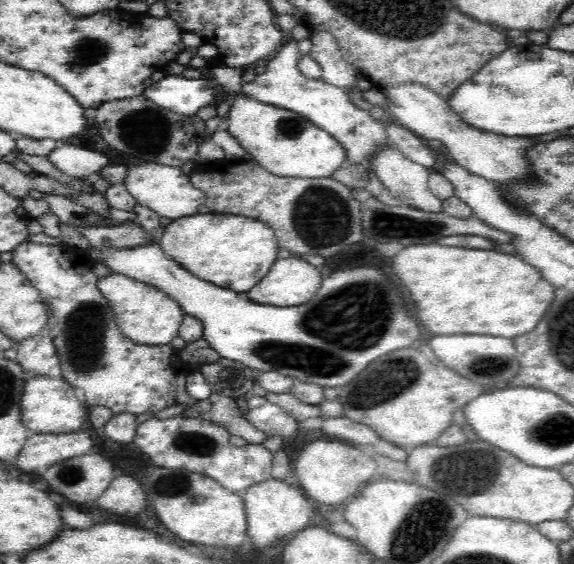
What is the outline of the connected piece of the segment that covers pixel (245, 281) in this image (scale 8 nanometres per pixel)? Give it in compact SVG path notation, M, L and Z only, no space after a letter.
M194 214L174 220L160 238L166 258L176 261L184 270L216 286L228 287L246 294L256 286L276 260L279 244L265 223L235 214Z

